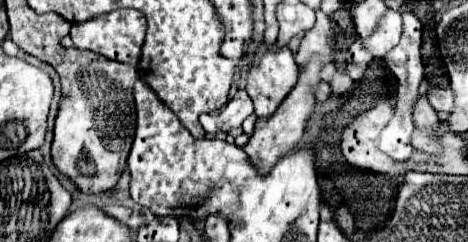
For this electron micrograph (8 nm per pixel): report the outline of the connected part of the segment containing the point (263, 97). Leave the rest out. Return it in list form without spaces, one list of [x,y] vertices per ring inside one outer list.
[[[261,43],[255,51],[253,63],[249,65],[247,81],[245,81],[245,91],[255,105],[257,117],[271,117],[275,113],[275,109],[281,105],[281,101],[287,97],[287,93],[295,87],[297,79],[299,79],[299,69],[297,69],[291,49],[279,47],[277,43],[273,43],[273,45]]]

